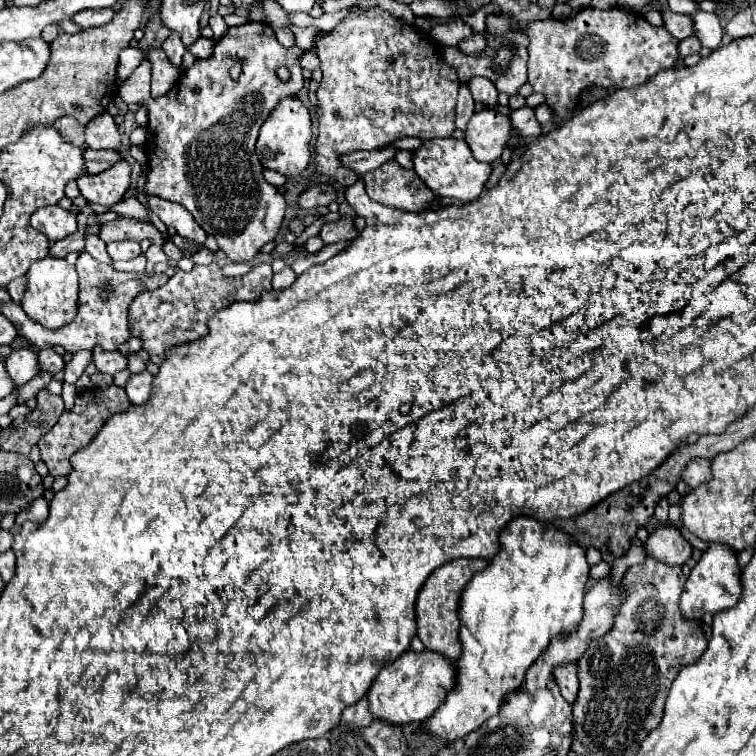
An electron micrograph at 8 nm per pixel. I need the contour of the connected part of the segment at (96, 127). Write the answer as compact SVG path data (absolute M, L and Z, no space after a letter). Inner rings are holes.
M102 113L86 125L86 145L88 148L96 150L112 149L119 151L120 131L118 131L112 115Z

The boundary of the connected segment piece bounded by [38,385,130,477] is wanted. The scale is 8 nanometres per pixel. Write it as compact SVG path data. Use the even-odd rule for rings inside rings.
M110 385L106 389L88 389L82 391L76 397L74 409L72 411L64 411L58 419L58 423L52 427L52 431L48 431L48 435L42 437L42 441L38 441L40 453L42 453L42 461L46 463L50 475L68 475L72 471L70 467L70 457L84 445L88 445L92 441L92 437L96 435L96 429L100 429L112 415L122 413L130 407L130 399L126 395L126 391L122 387Z

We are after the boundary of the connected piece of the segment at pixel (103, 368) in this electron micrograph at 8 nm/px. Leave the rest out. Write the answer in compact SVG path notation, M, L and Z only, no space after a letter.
M94 347L92 359L94 359L94 365L100 373L114 375L114 373L126 369L126 355L122 355L120 351L106 351L102 347Z

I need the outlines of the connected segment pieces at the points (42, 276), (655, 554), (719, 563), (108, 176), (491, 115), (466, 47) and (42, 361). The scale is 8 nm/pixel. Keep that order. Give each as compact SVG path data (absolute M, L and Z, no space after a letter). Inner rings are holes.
M44 257L34 263L26 275L28 285L22 299L22 309L32 321L44 325L46 329L60 329L78 315L78 273L74 265L68 265L64 259Z
M658 527L644 543L648 557L666 565L684 565L692 555L692 545L676 527Z
M708 547L696 567L690 571L686 587L680 595L680 611L686 621L698 621L706 613L716 615L734 607L740 599L740 567L734 551L726 551L726 547Z
M118 161L104 173L84 175L78 179L78 189L88 203L98 203L104 207L112 207L122 201L124 193L130 187L130 165L128 161Z
M482 109L472 115L466 129L466 143L476 161L492 163L500 159L504 147L512 139L510 119L496 109Z
M474 33L468 39L460 41L458 49L462 53L480 53L480 49L484 49L484 37L482 37L482 33Z
M40 349L38 351L38 365L42 371L50 371L50 373L58 373L64 369L64 361L54 349Z

